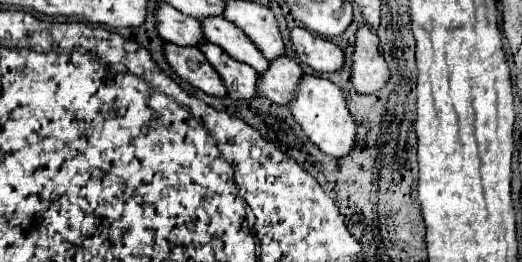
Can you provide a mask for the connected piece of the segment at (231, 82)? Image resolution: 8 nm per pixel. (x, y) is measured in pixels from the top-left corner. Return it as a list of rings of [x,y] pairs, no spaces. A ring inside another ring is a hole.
[[[211,42],[201,44],[201,52],[207,56],[207,62],[219,72],[221,80],[227,86],[229,98],[233,100],[253,100],[257,92],[257,76],[259,72],[253,70],[251,66],[233,60],[221,48],[213,46]]]

